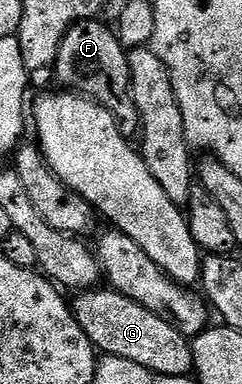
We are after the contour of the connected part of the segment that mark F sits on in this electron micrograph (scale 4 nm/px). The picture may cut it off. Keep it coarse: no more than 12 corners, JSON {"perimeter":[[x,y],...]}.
{"perimeter":[[99,18],[64,35],[54,74],[94,96],[125,136],[140,115],[128,51]]}

